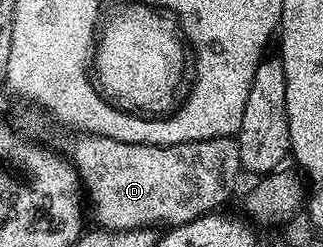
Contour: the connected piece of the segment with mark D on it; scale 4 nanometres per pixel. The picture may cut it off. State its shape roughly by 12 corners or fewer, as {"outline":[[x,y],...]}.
{"outline":[[80,138],[98,224],[174,227],[222,210],[239,142]]}

